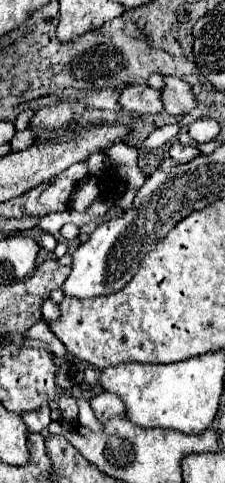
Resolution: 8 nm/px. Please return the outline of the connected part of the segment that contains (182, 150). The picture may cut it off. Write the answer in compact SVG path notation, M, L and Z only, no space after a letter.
M172 143L170 145L170 157L178 163L188 163L198 155L198 149L194 145L182 145L182 143Z

